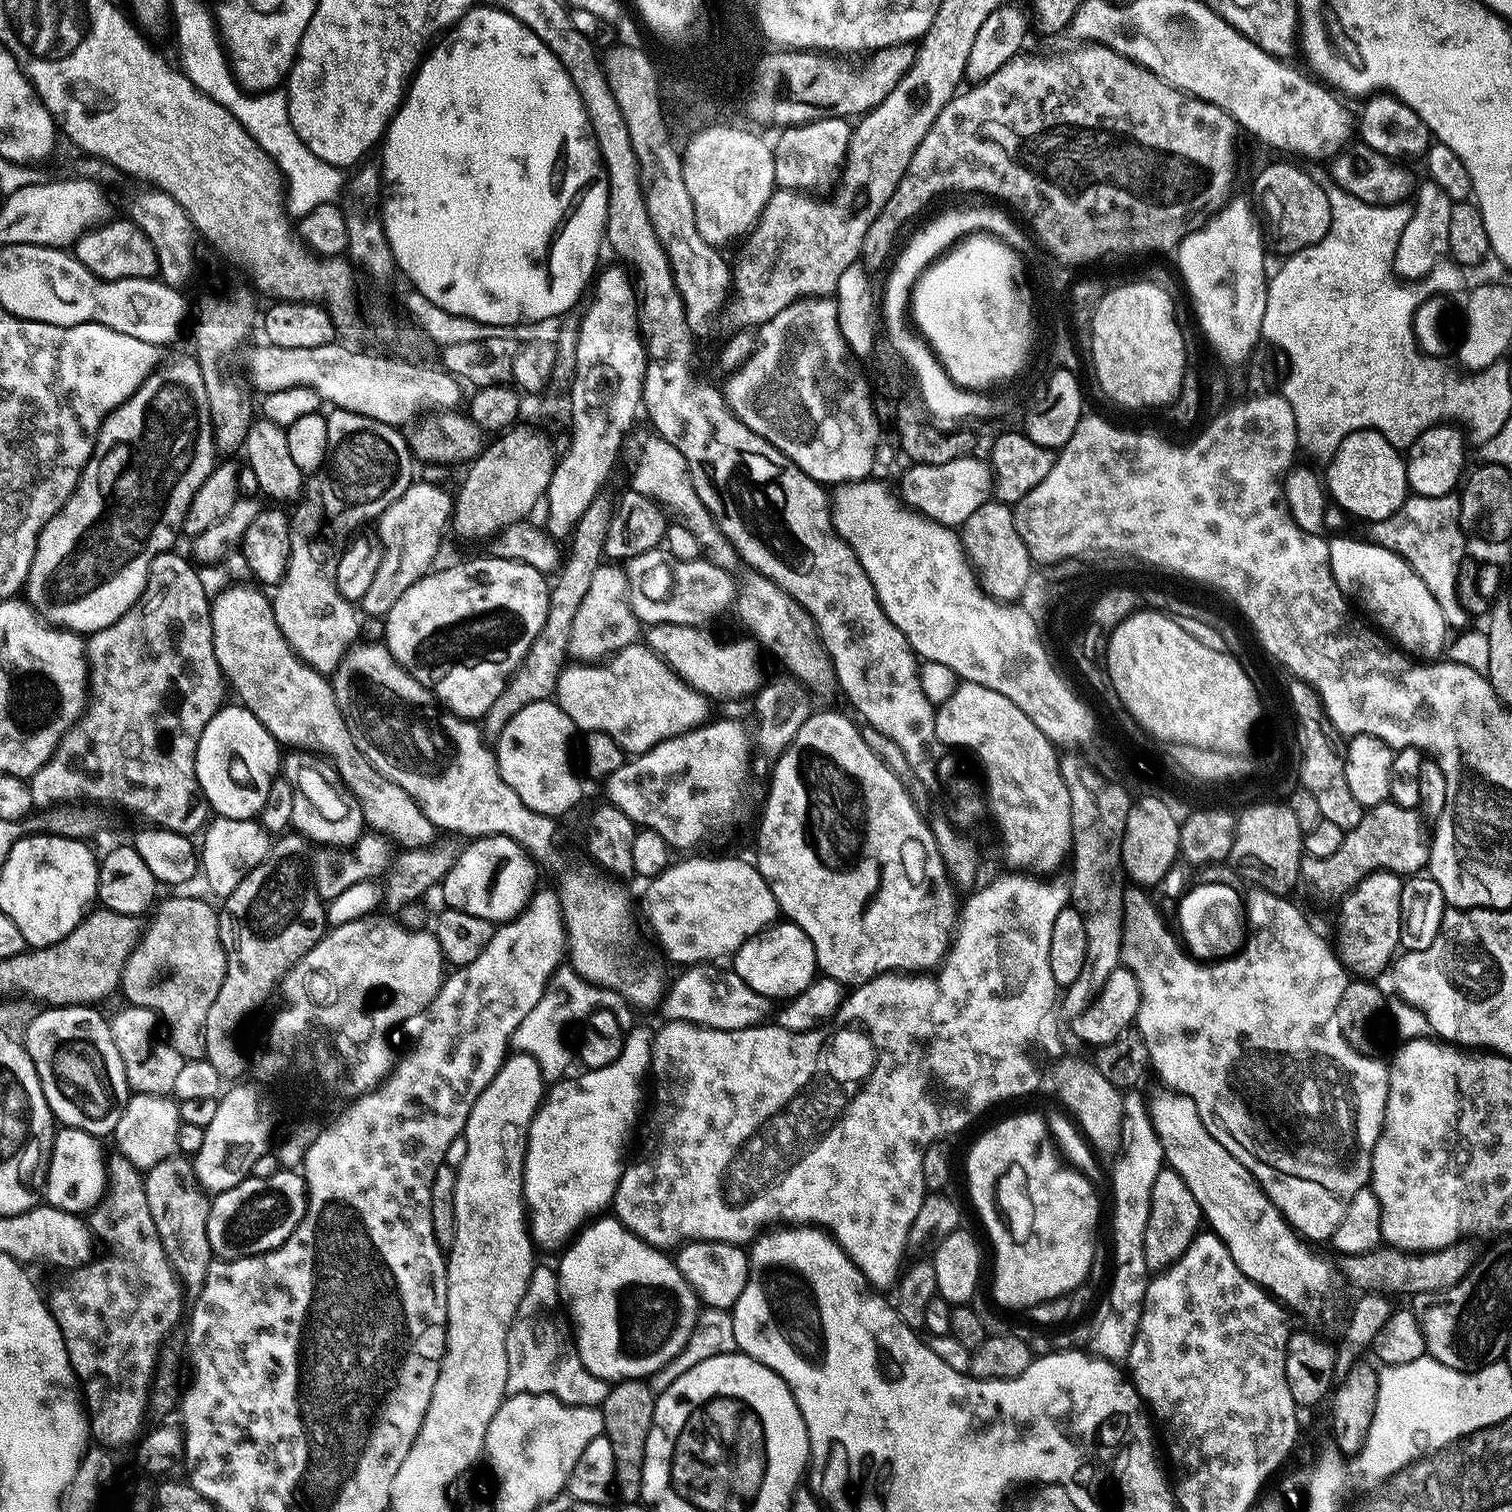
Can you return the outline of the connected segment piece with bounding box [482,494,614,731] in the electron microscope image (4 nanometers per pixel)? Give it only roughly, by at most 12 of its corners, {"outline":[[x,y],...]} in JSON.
{"outline":[[601,494],[572,529],[548,590],[546,622],[483,727],[555,697],[570,626],[605,559],[614,500]]}

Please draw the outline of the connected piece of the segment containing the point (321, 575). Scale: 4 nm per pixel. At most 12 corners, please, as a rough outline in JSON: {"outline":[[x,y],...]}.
{"outline":[[326,416],[328,456],[291,509],[270,596],[312,669],[361,639],[346,541],[414,482],[405,433]]}

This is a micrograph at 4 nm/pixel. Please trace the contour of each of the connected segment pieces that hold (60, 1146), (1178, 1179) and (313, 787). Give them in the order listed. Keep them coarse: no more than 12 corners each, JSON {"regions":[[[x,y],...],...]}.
{"regions":[[[61,1127],[42,1172],[43,1203],[75,1214],[100,1203],[106,1152]],[[1173,1168],[1154,1178],[1144,1253],[1163,1272],[1194,1242],[1202,1217]],[[292,750],[292,828],[320,846],[351,846],[364,811],[331,759]]]}

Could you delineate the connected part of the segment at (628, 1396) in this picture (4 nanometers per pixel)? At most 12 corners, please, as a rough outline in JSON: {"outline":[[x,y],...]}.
{"outline":[[613,1383],[602,1405],[614,1492],[640,1500],[657,1393]]}

